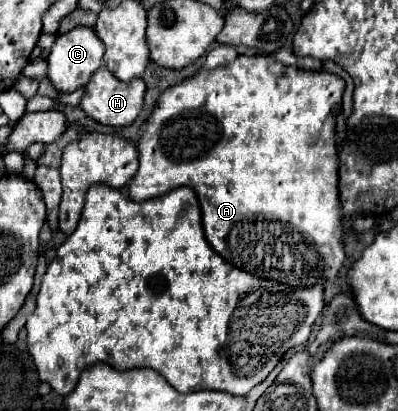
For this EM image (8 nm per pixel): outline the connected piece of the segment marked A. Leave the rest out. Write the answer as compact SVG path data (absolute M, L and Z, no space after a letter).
M239 55L235 61L231 61L225 67L217 67L211 71L201 71L195 77L189 77L181 81L179 85L169 87L161 93L159 105L151 115L151 123L147 121L147 131L139 139L139 171L127 185L127 195L133 201L147 201L157 195L165 195L181 185L191 187L201 205L203 213L203 231L211 247L231 265L263 277L273 279L277 283L293 285L293 287L311 287L315 283L327 283L335 281L339 269L345 261L345 249L343 249L343 233L345 223L341 215L341 201L339 201L339 149L335 139L335 119L341 113L341 95L345 91L345 81L339 75L327 73L327 71L303 71L291 65L283 65L275 61L271 55Z

